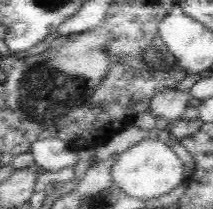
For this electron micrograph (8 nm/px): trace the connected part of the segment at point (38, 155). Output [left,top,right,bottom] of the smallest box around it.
[30,138,77,171]

